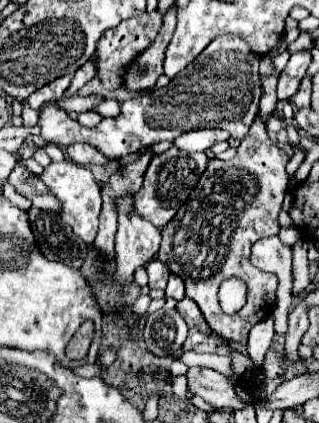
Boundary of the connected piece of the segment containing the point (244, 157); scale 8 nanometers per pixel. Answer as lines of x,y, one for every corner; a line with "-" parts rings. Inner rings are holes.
261,115
255,117
247,137
241,141
241,145
237,147
237,157
231,161
219,161
219,159
211,159
205,173
201,175
197,187
191,191
191,197
185,201
185,205
177,211
177,215
163,227
161,235
161,249
157,253
157,259
163,261
171,273
179,275
185,281
185,289
187,289
187,297
193,299
203,317
207,319
209,327
221,335
223,339
227,339
229,343
237,341
237,343
247,343
247,333
249,329
267,319
271,315
271,309
275,305
275,289
277,289
277,277
273,273
265,273
259,271
257,267
253,267
249,263
249,255
251,255
251,245
261,239
261,237
273,237
279,233
279,213
281,213
281,205
283,205
283,197
289,189
289,175
287,175
287,163
289,157
285,151
281,151
267,135
265,129
265,121
261,119
-
229,277
239,277
245,281
247,285
247,303
241,311
227,315
221,311
219,307
219,287
221,281
229,279

